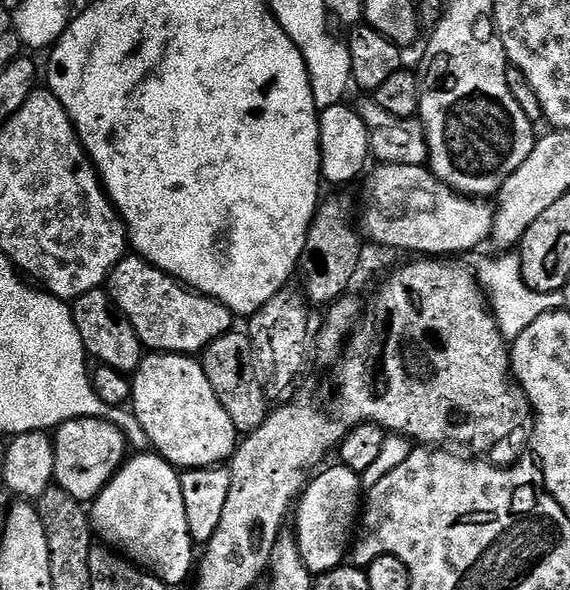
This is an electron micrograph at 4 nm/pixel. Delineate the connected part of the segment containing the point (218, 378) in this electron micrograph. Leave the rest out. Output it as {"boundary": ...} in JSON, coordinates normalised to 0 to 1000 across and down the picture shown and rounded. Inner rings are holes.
{"boundary":[[[430,563],[416,564],[384,569],[384,576],[372,580],[351,602],[349,612],[363,631],[363,644],[370,644],[370,658],[377,658],[377,671],[384,671],[391,692],[398,692],[398,705],[405,705],[418,732],[433,737],[461,720],[475,700],[475,686],[465,676],[465,661],[458,656],[460,642],[447,619],[446,592],[437,568]]]}

